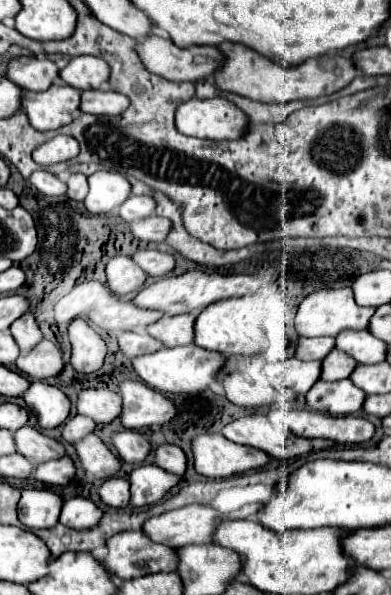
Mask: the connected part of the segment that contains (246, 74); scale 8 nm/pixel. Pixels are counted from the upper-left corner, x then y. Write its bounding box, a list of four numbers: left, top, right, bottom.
[214,44,356,104]

